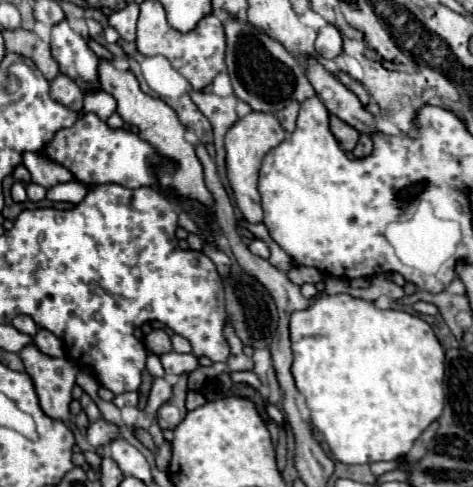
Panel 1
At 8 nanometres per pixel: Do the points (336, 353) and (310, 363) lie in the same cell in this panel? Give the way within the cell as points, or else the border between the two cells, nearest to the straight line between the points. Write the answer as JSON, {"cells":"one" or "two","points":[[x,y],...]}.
{"cells":"one","points":[[333,360]]}

